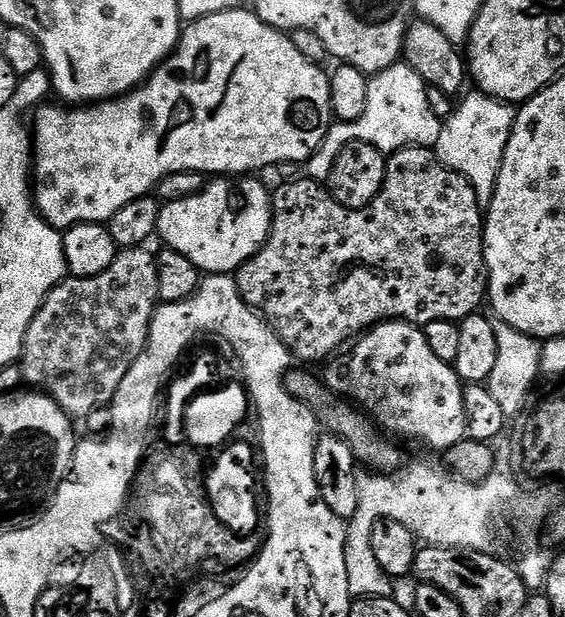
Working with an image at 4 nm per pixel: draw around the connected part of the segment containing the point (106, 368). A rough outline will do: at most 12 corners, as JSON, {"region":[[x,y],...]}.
{"region":[[157,255],[65,277],[24,337],[24,382],[105,409],[148,347]]}

